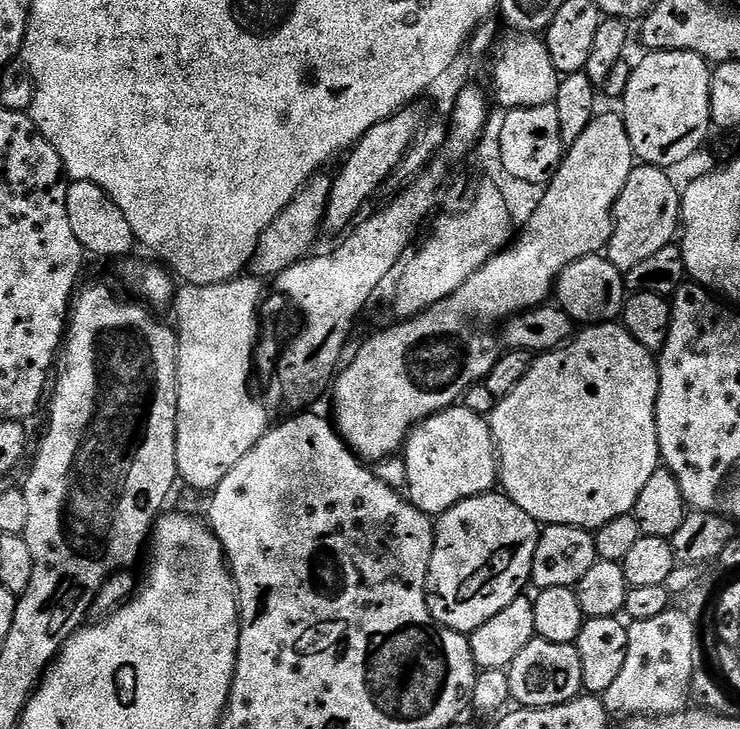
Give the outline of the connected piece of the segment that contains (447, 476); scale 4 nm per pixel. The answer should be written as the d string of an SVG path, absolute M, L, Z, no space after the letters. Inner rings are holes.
M453 406L444 408L441 412L435 412L433 416L428 416L425 420L421 420L411 432L408 433L408 439L402 449L402 457L404 456L404 476L408 479L407 499L420 512L428 513L429 517L438 518L446 510L450 510L458 502L462 502L466 498L474 498L481 496L484 492L491 492L498 484L498 465L496 463L496 443L492 440L492 426L485 417L474 414L474 410L463 406Z

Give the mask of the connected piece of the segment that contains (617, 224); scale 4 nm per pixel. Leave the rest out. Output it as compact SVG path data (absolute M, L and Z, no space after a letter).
M647 166L633 167L630 178L626 178L626 186L612 207L612 237L606 249L608 261L619 272L634 270L638 262L650 258L662 250L662 246L673 243L677 239L680 222L680 197L678 184L671 180L669 173L662 168Z

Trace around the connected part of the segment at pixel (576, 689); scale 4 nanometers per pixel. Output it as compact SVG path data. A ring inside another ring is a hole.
M539 638L534 639L528 643L526 650L522 650L522 654L518 654L518 658L514 658L514 662L506 671L512 700L525 708L558 706L581 695L584 686L582 658L578 658L575 644L559 644Z

